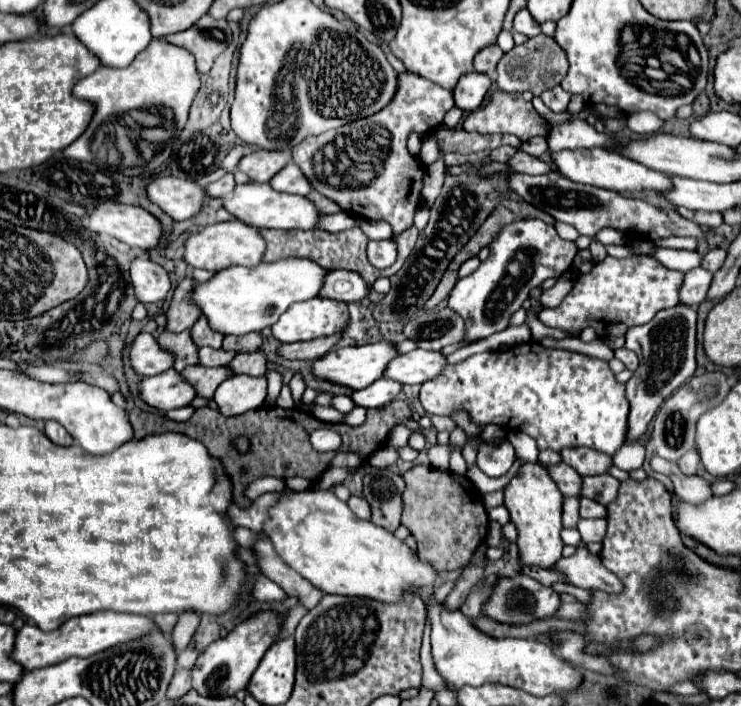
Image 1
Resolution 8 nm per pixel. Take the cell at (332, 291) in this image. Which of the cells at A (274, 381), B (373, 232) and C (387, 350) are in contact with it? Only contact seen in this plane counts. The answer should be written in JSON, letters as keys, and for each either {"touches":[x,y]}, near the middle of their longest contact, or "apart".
{"A":"apart","B":"apart","C":"apart"}

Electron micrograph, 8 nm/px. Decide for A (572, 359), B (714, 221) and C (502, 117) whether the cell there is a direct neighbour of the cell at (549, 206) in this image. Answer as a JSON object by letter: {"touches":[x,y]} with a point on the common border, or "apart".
{"A":"apart","B":{"touches":[689,219]},"C":"apart"}

